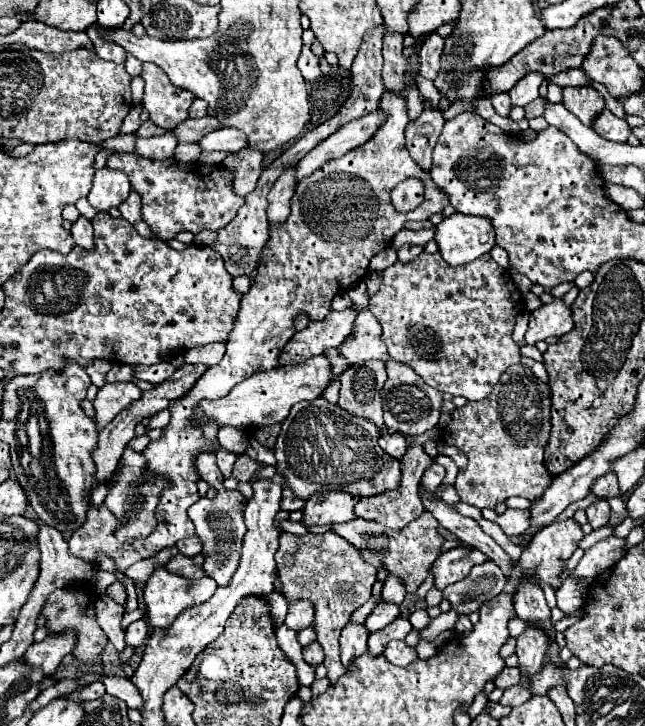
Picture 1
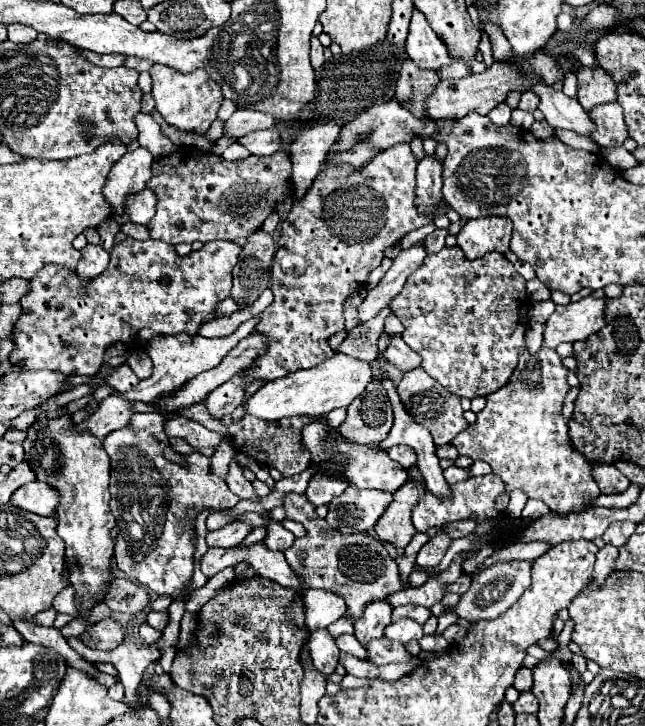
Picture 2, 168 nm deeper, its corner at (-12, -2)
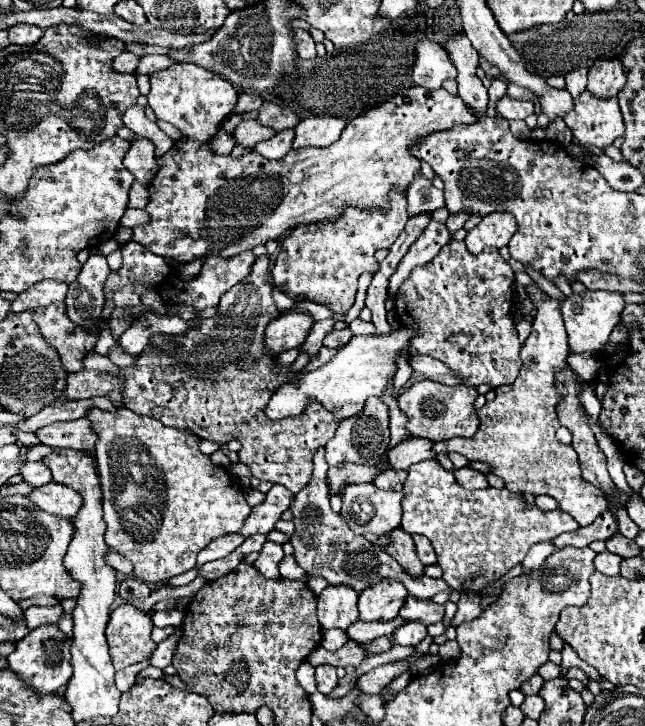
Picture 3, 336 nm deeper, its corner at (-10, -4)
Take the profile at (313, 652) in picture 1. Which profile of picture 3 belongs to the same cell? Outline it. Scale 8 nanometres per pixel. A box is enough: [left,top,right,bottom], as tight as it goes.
[316,664,338,694]

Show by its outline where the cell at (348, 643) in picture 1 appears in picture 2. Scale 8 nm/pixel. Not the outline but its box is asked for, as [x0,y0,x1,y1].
[354,600,392,644]

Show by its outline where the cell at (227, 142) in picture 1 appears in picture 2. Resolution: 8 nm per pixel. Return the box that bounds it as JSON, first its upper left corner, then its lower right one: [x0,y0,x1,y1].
[238,128,280,156]

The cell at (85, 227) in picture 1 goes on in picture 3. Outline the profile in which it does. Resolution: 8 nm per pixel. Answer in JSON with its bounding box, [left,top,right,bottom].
[66,254,110,330]

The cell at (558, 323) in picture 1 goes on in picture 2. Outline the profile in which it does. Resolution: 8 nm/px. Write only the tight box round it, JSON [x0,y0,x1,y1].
[544,298,604,348]

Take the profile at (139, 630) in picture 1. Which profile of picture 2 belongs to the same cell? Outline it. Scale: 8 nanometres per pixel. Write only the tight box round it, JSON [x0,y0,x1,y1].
[148,610,170,630]

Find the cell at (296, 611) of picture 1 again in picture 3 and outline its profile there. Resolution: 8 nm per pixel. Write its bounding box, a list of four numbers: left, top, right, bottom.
[318,586,358,630]

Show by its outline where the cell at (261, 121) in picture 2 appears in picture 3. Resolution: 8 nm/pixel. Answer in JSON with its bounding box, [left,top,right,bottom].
[258,104,298,132]

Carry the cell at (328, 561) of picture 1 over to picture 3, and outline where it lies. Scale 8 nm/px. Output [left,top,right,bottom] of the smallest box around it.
[290,448,452,600]

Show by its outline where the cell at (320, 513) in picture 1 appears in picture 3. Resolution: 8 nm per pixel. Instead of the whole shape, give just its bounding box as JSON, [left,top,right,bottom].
[340,484,402,536]

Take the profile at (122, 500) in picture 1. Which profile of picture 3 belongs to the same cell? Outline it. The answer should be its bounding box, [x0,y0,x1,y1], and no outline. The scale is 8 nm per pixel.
[88,408,250,584]

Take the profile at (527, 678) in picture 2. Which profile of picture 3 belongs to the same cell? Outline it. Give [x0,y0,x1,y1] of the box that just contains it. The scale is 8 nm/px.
[520,674,544,694]

